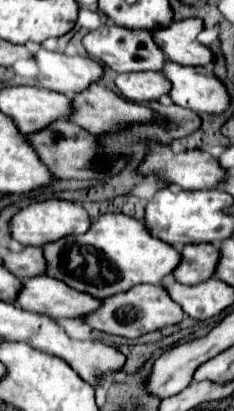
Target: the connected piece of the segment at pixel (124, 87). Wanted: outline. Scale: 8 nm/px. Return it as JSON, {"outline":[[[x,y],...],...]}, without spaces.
{"outline":[[[139,72],[139,74],[117,74],[115,80],[119,92],[133,102],[151,102],[167,96],[171,82],[163,72]]]}

